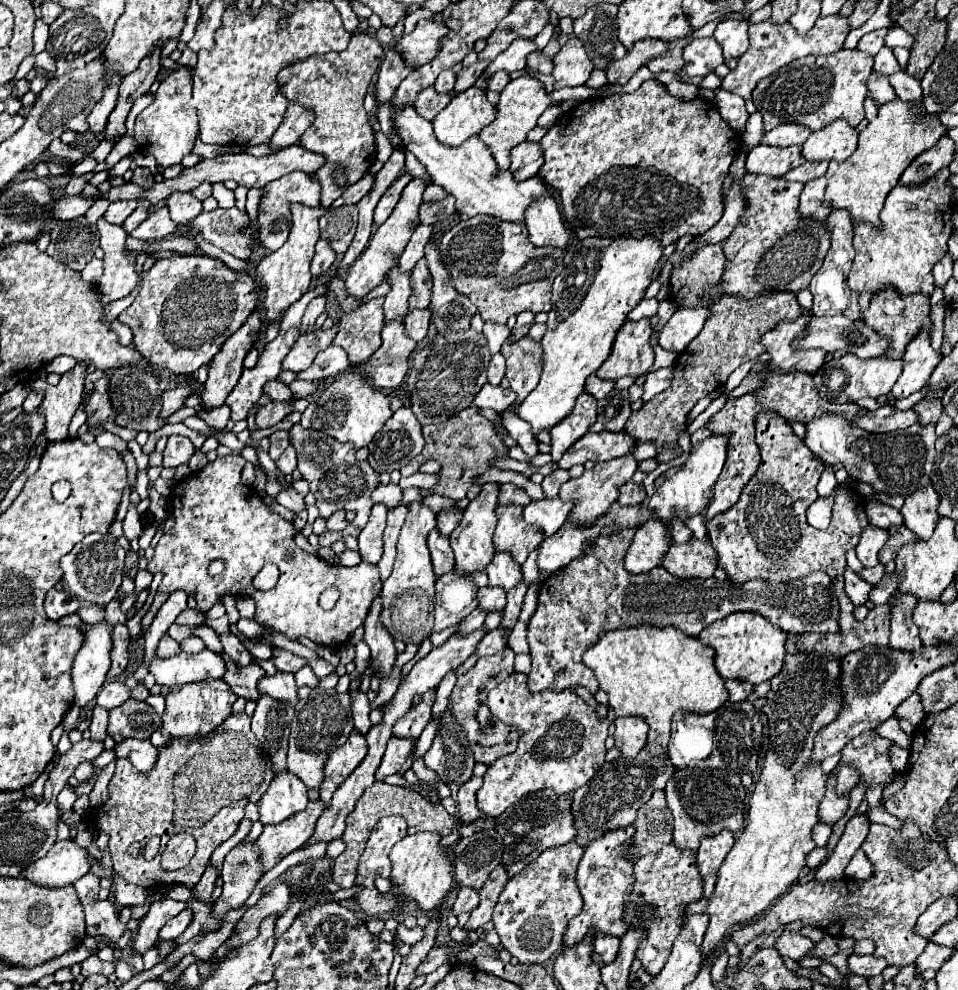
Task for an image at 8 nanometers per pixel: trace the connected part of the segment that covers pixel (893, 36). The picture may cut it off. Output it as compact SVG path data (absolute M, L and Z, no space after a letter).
M893 27L889 33L887 33L887 37L885 37L885 45L887 47L905 47L905 49L909 49L911 45L913 45L913 35L909 35L907 31L903 31L901 27Z

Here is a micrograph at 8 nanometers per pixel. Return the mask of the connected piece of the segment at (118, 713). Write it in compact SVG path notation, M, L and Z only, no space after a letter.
M129 697L123 705L109 711L107 733L119 733L123 737L149 739L155 729L161 727L161 719L147 701Z

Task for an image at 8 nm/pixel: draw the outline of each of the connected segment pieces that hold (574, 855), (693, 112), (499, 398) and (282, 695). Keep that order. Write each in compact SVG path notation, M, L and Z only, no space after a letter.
M573 841L561 847L551 847L505 885L493 911L493 923L501 937L501 945L517 957L519 963L545 963L563 947L567 923L583 907L575 881L575 871L581 857L583 847Z
M655 79L645 81L633 93L611 95L611 97L593 97L593 99L587 99L587 101L579 103L575 109L563 113L561 121L557 125L553 125L545 133L545 137L539 141L539 145L543 149L543 159L545 159L541 169L539 169L539 175L543 177L543 181L549 187L553 187L561 195L565 219L573 227L573 231L577 233L579 239L587 239L587 237L613 237L613 239L619 239L619 237L633 237L633 239L657 237L661 247L667 247L667 245L675 243L683 235L703 235L705 231L709 231L721 219L721 211L723 211L721 189L723 189L723 181L727 177L731 161L739 153L739 137L737 137L737 133L721 119L717 107L711 101L707 101L703 97L695 97L691 101L677 99Z
M485 383L483 389L477 393L477 397L475 397L473 403L475 403L479 409L487 407L487 409L493 409L493 411L497 411L497 413L503 413L515 399L517 399L515 391Z
M277 673L273 677L265 675L259 683L259 691L267 693L269 697L289 703L289 705L297 705L299 697L297 697L297 685L291 673Z

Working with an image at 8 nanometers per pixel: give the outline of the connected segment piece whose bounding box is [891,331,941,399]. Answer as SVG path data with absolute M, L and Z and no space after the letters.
M921 331L921 335L917 335L913 343L909 343L901 361L903 373L891 389L891 395L895 399L921 391L921 387L925 387L925 379L929 379L929 371L933 371L933 367L937 367L937 363L941 361L941 355L937 355L929 343L929 331Z

